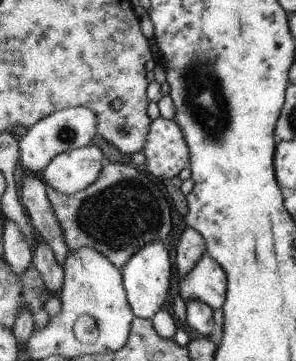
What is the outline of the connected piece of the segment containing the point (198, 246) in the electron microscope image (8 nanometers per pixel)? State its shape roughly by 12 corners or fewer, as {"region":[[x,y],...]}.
{"region":[[187,227],[178,240],[179,282],[206,255],[205,240]]}

